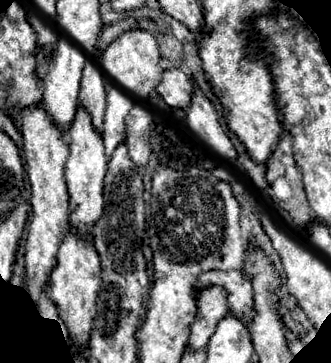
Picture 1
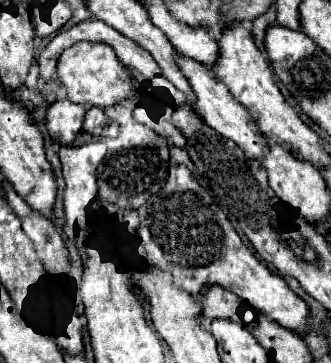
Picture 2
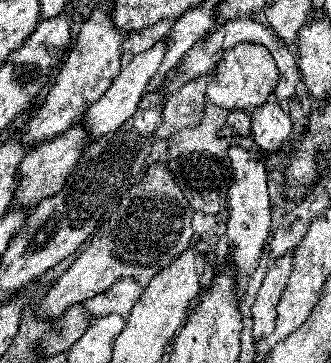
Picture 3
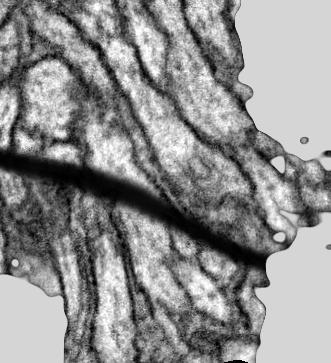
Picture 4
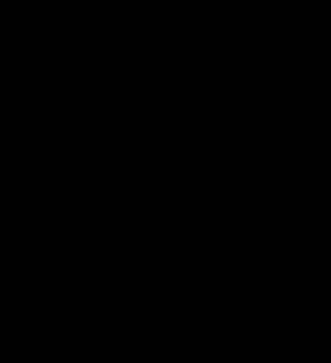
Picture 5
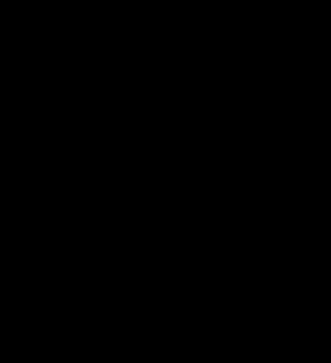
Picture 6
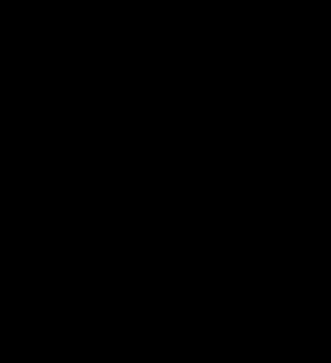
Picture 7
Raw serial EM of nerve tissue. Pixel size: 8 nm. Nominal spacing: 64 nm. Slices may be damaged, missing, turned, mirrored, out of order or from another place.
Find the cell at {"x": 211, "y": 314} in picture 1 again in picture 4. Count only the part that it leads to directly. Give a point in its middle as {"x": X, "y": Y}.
{"x": 185, "y": 245}

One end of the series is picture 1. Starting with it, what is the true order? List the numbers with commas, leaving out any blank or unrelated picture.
1, 2, 3, 4

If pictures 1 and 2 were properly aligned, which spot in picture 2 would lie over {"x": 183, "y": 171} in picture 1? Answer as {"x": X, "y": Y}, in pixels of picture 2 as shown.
{"x": 165, "y": 188}

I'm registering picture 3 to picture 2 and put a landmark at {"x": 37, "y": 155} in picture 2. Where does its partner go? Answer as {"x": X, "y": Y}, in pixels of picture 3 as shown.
{"x": 293, "y": 155}

